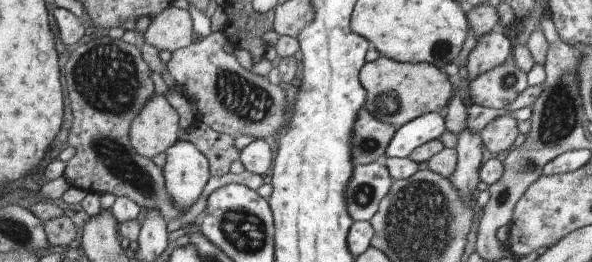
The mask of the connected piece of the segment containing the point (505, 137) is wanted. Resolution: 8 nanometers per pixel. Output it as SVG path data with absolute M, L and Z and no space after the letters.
M511 113L491 120L480 131L478 136L487 149L486 155L493 153L501 157L513 148L513 142L518 135L516 123Z

